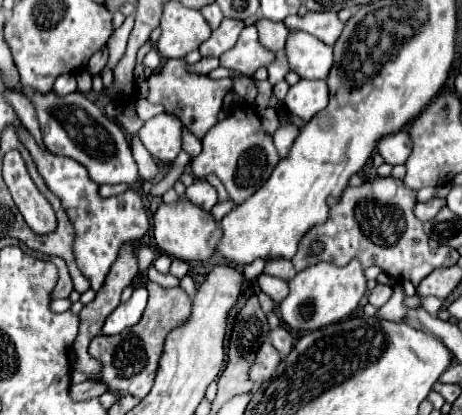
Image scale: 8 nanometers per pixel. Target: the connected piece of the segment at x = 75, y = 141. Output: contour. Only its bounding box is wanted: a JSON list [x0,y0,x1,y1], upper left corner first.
[24,89,138,185]

